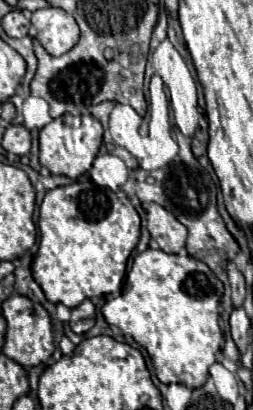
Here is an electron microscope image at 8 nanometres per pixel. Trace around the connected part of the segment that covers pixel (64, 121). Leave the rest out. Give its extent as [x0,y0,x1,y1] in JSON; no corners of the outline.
[39,115,102,179]

